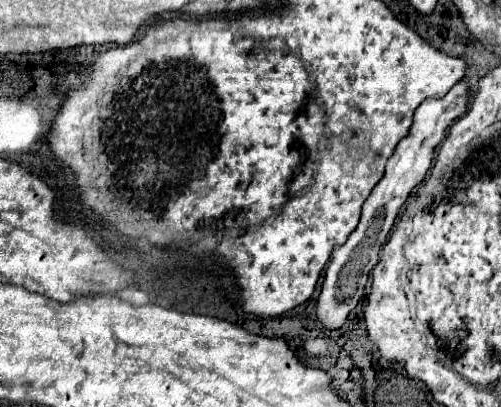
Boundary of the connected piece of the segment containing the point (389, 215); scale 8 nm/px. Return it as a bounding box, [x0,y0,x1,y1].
[317,80,469,330]

